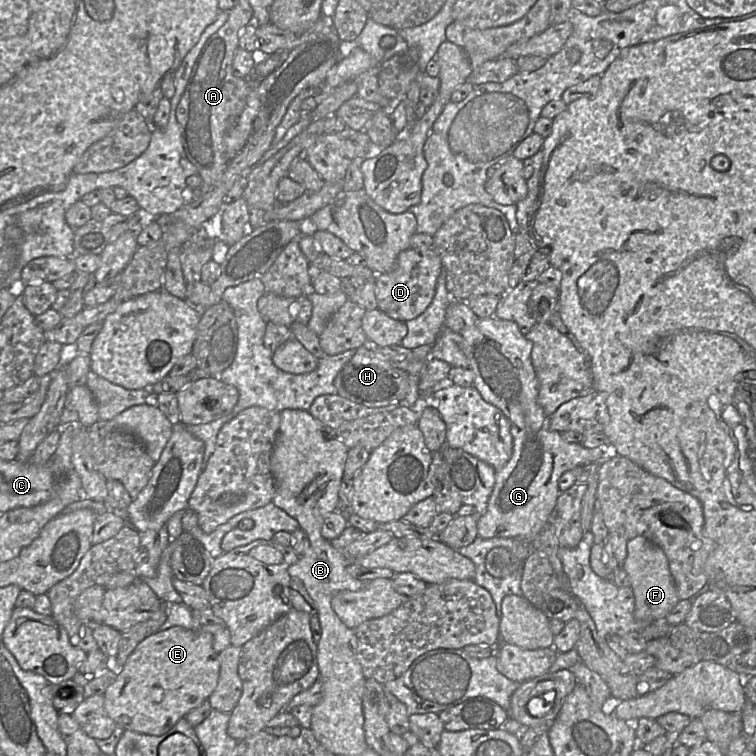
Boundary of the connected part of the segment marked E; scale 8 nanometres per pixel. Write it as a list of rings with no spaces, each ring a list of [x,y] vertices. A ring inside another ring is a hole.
[[[173,626],[143,639],[129,655],[116,680],[103,694],[107,715],[121,728],[159,736],[169,731],[181,718],[200,706],[215,690],[220,672],[219,653],[213,649],[211,633]]]

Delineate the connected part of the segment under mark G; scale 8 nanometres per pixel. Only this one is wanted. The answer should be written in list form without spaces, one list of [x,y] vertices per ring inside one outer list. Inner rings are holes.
[[[496,317],[480,318],[470,328],[460,333],[463,338],[463,351],[469,361],[469,368],[474,372],[474,387],[482,398],[499,408],[510,422],[513,437],[513,451],[503,468],[496,471],[495,485],[490,495],[484,515],[477,516],[478,536],[481,538],[516,538],[530,545],[538,534],[549,524],[549,516],[556,505],[560,489],[560,476],[575,467],[599,464],[610,453],[606,448],[586,448],[581,444],[567,442],[558,431],[549,428],[549,417],[546,416],[537,401],[539,383],[532,364],[533,344],[523,335],[518,325],[509,320]]]

